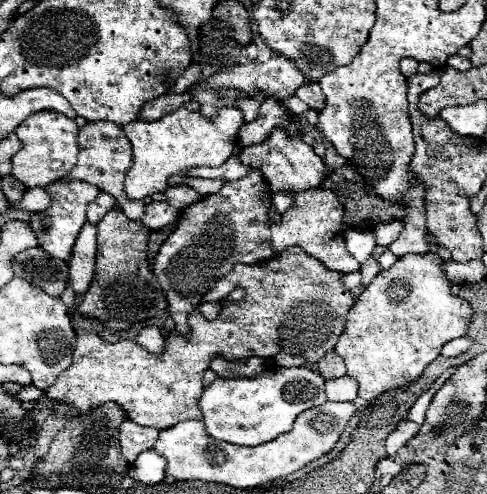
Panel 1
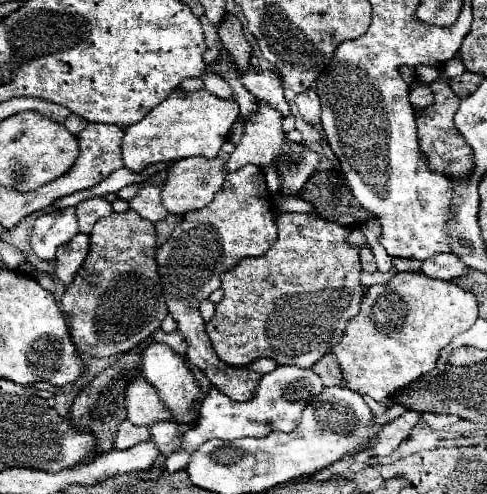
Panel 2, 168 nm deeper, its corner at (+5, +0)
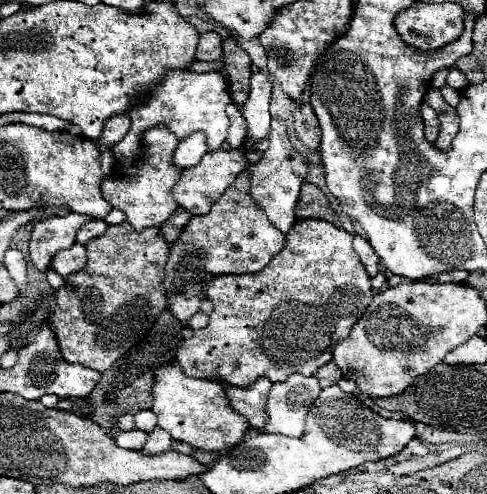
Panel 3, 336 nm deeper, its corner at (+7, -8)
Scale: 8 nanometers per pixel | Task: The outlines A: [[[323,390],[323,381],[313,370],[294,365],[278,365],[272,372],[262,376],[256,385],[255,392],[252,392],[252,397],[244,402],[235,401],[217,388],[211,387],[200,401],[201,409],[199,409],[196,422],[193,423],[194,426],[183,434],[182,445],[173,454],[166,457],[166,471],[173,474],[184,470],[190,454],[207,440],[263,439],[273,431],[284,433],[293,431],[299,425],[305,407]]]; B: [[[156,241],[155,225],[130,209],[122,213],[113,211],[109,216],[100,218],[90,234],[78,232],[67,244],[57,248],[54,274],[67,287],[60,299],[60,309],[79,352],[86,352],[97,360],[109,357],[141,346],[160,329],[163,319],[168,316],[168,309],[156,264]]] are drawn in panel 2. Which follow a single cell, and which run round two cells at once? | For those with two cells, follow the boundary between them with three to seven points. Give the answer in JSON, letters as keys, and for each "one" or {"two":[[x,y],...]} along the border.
{"A":"one","B":{"two":[[90,234],[88,252],[67,287]]}}

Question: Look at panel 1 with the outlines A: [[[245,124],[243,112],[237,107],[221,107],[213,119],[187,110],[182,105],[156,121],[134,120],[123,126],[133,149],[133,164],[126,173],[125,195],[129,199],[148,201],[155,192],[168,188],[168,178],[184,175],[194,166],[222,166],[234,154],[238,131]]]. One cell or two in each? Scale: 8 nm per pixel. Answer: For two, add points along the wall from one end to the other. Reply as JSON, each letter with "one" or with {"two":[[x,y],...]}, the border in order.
{"A":"one"}

